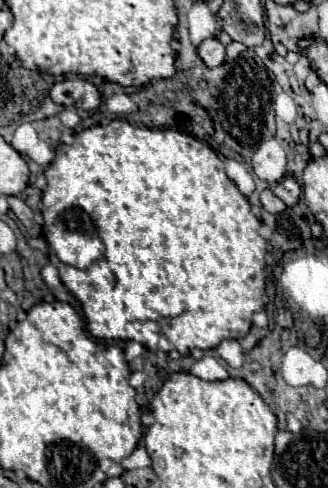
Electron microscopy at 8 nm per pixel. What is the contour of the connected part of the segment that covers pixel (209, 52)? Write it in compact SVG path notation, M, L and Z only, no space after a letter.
M205 38L205 40L199 44L197 54L201 56L201 60L203 60L209 68L221 66L221 64L225 62L225 46L223 46L217 38Z

